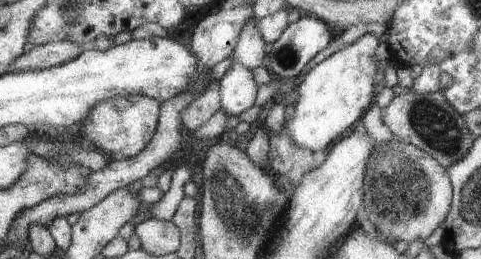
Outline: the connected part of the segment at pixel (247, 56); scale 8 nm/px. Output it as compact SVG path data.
M251 17L241 27L239 41L237 41L235 49L231 51L231 59L239 61L241 65L245 65L251 71L251 69L265 63L265 53L263 53L265 45L267 43L261 41L261 35L259 35L259 31L255 27L255 17Z

